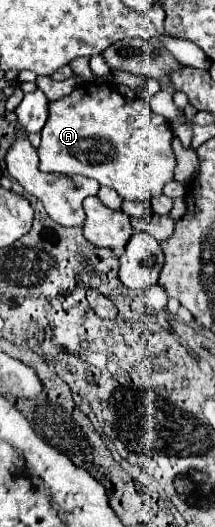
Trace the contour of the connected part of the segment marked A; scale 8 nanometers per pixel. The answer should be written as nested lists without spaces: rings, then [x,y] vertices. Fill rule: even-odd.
[[[81,84],[69,96],[49,102],[49,120],[41,130],[39,146],[39,170],[57,172],[67,176],[87,176],[97,180],[101,186],[117,190],[123,200],[151,200],[161,194],[163,186],[173,180],[175,154],[171,150],[173,132],[169,122],[155,114],[147,100],[133,98],[131,102],[121,96],[115,86],[109,84]]]

